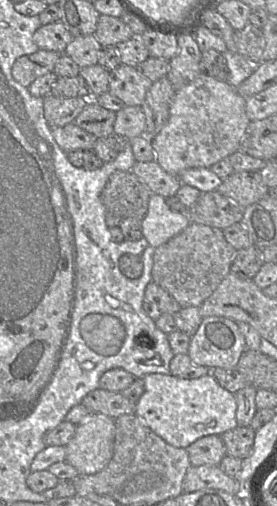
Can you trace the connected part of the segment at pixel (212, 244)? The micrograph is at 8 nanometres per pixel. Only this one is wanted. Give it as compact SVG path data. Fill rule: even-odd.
M191 223L181 233L155 248L153 255L152 281L168 292L181 308L200 307L230 273L236 250L226 241L223 229Z

